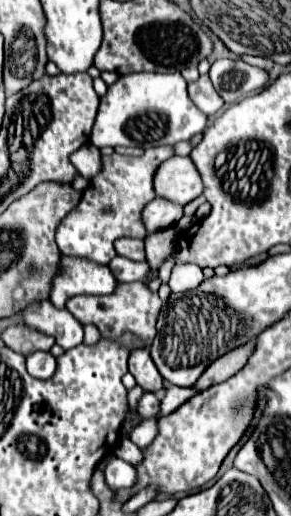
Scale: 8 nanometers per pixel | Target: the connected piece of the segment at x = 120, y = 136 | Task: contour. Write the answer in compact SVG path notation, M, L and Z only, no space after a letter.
M131 73L121 75L105 97L101 97L91 143L95 147L141 147L151 149L159 145L175 145L189 141L205 129L207 117L193 105L187 95L187 85L181 73Z

